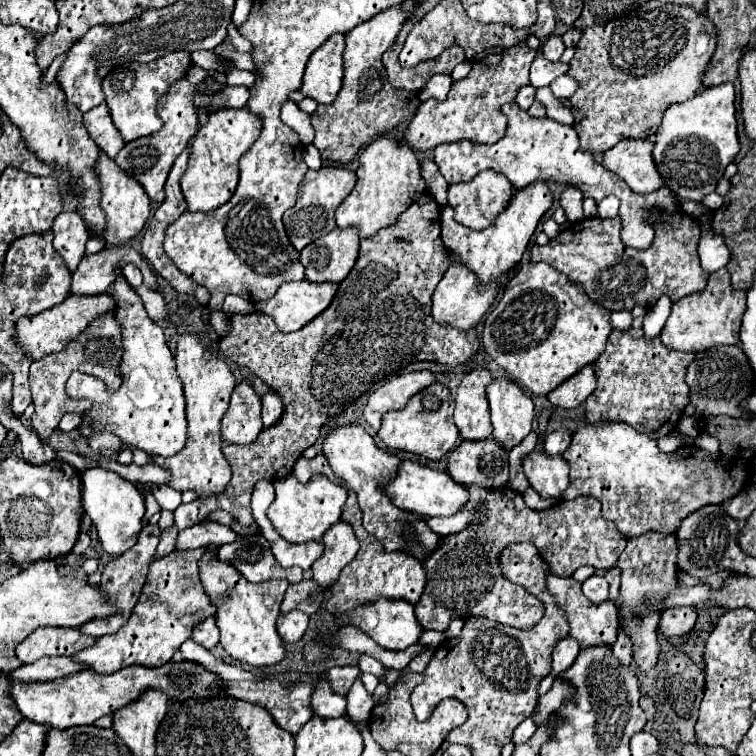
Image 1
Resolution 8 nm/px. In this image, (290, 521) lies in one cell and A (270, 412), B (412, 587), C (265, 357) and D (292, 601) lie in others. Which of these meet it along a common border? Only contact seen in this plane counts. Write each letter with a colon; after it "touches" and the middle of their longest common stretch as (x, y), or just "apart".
A: apart
B: touches (344, 503)
C: touches (282, 477)
D: apart

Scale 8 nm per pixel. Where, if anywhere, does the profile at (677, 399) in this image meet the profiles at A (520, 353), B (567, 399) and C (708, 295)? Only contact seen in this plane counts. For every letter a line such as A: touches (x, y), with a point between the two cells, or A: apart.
A: touches (604, 346)
B: touches (597, 383)
C: touches (673, 349)

